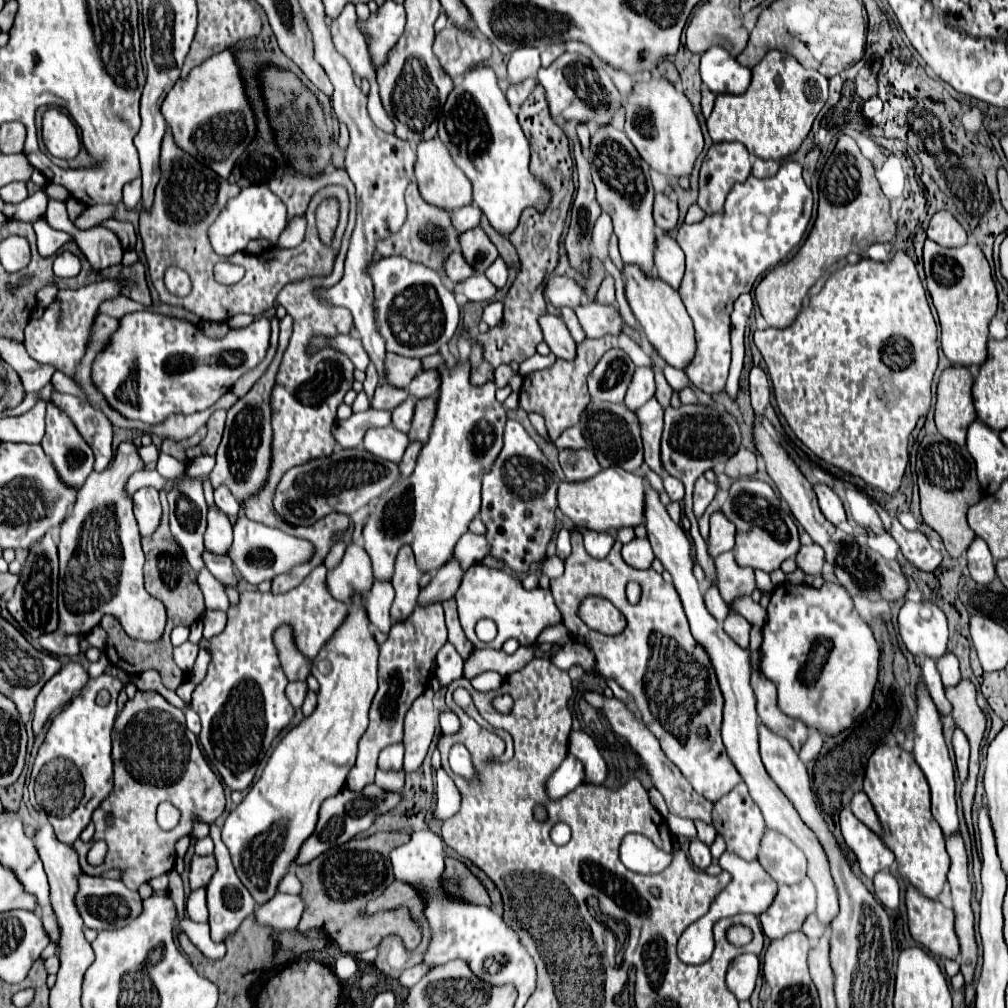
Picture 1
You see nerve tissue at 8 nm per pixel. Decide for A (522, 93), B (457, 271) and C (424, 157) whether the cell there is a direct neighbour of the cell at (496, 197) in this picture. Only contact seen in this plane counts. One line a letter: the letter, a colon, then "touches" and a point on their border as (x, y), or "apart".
A: touches (508, 102)
B: apart
C: touches (457, 166)

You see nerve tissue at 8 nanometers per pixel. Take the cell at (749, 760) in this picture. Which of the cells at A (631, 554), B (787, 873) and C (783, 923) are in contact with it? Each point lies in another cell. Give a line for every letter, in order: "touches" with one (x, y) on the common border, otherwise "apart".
A: touches (651, 546)
B: touches (794, 843)
C: touches (816, 891)

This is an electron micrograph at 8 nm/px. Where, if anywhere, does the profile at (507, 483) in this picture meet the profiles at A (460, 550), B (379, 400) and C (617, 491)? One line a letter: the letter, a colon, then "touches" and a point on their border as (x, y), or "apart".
A: touches (487, 543)
B: apart
C: touches (556, 493)

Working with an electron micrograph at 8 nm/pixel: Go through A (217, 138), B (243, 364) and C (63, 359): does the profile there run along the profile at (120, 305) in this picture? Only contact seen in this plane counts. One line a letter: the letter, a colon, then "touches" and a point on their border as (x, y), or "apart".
A: apart
B: touches (132, 312)
C: touches (109, 299)

